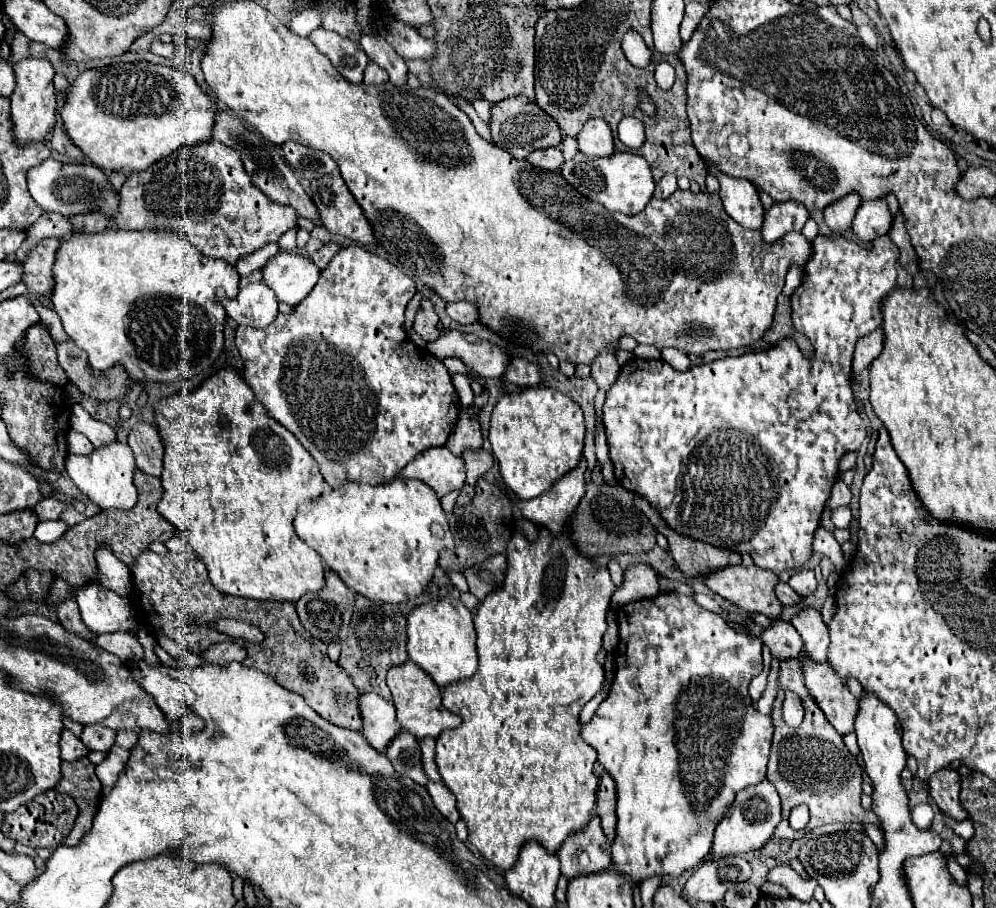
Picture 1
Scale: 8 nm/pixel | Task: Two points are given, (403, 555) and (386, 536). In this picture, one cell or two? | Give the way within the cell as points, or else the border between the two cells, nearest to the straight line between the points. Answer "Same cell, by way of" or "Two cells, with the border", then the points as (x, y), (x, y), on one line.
Same cell, by way of (398, 544)

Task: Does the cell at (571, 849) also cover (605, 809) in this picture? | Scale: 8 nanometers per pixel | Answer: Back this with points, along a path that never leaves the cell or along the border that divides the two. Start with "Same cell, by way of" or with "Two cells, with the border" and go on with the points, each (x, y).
Two cells, with the border (594, 814), (597, 815), (599, 821), (601, 821), (601, 827), (604, 831), (604, 834), (606, 835), (606, 838), (608, 838), (608, 840), (611, 841)

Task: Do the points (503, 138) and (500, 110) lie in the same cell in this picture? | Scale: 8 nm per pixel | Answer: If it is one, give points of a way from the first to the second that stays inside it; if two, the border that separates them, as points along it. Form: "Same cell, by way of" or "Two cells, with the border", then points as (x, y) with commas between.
Same cell, by way of (497, 137)

